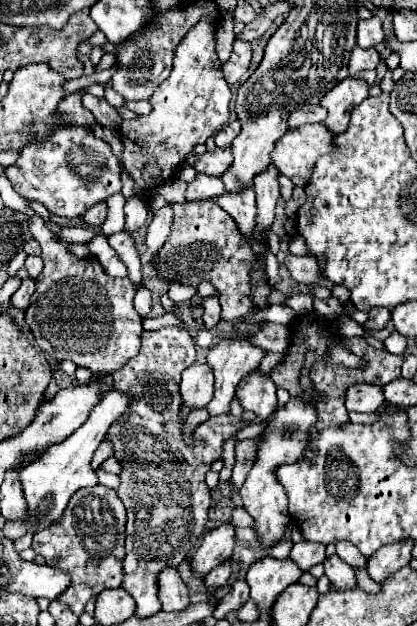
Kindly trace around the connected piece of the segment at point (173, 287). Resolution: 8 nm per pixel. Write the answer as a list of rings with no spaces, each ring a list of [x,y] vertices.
[[[174,282],[174,284],[170,284],[168,296],[170,296],[170,300],[174,300],[176,304],[184,304],[184,302],[190,302],[190,300],[196,296],[196,288]]]

